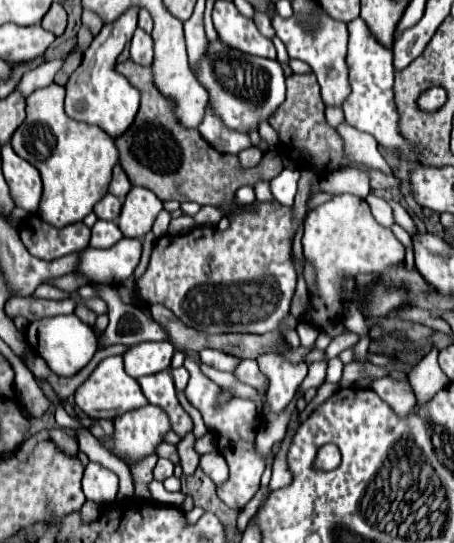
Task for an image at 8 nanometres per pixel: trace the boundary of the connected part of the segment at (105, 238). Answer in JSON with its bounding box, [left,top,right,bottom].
[91,221,123,247]

